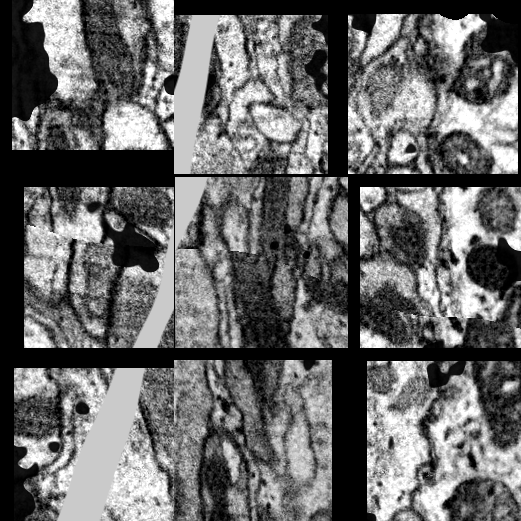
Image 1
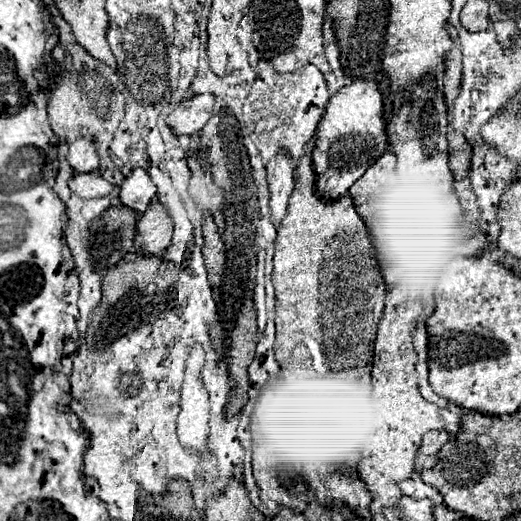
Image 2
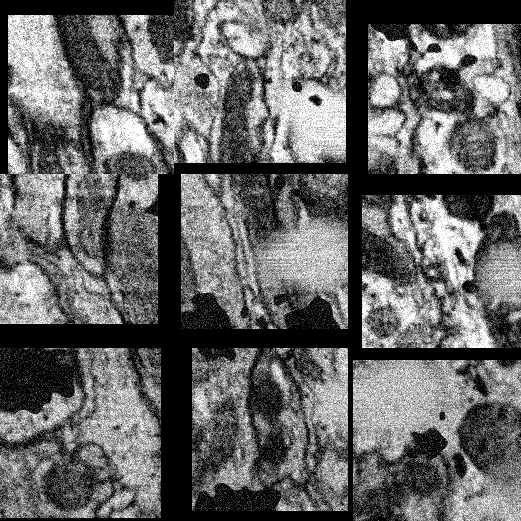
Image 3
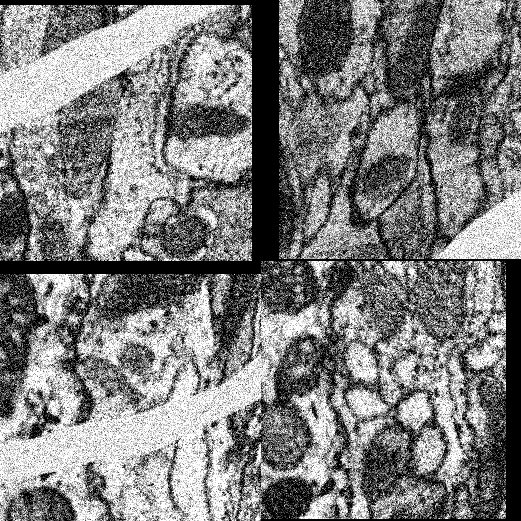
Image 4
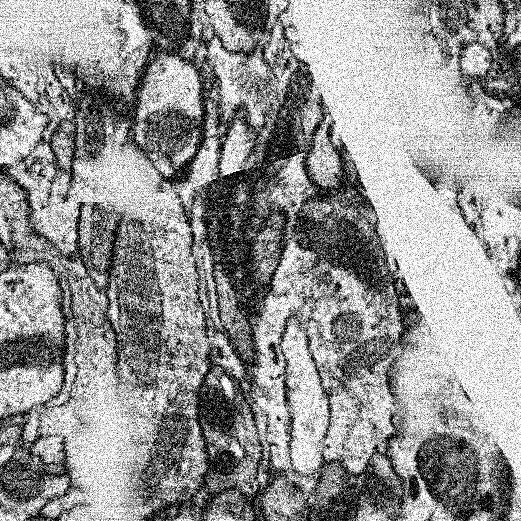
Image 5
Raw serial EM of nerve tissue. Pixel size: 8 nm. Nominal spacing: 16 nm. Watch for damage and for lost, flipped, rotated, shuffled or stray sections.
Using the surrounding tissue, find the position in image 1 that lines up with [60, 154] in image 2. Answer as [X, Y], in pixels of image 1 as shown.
[425, 144]

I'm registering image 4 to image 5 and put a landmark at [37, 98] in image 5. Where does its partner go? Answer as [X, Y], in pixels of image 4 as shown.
[520, 97]

